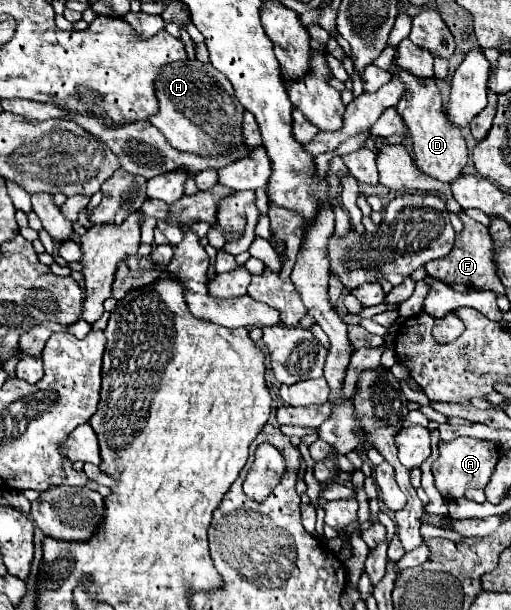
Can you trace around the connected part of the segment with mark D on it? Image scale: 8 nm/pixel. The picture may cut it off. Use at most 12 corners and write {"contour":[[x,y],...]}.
{"contour":[[395,48],[373,60],[405,80],[397,104],[415,166],[453,184],[469,162],[461,132],[445,120],[433,78],[393,68]]}

